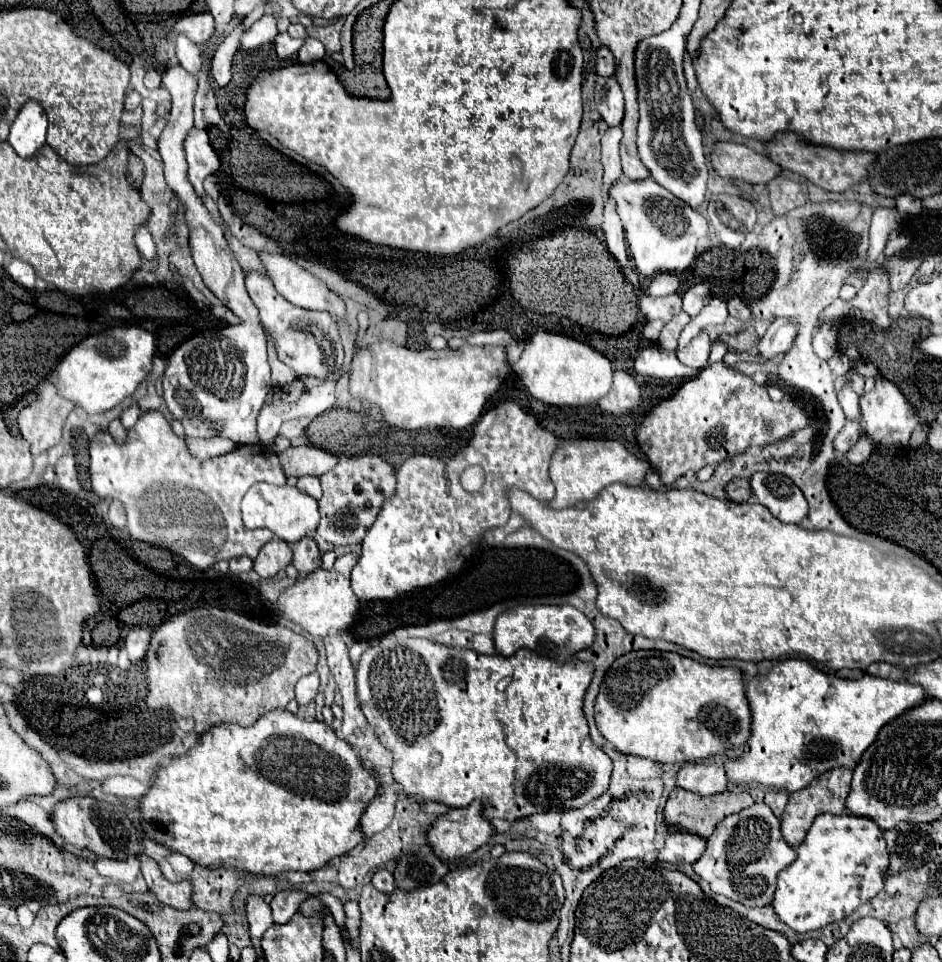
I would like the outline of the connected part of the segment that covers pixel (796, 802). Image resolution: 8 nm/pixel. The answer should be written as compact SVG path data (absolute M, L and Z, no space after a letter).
M839 766L839 768L827 770L827 774L821 774L819 778L815 778L807 788L791 794L787 808L781 816L781 830L783 830L785 840L791 846L799 846L803 842L803 838L807 836L807 830L811 828L813 818L817 814L823 814L823 812L843 814L845 812L845 798L849 794L849 784L851 784L851 768Z

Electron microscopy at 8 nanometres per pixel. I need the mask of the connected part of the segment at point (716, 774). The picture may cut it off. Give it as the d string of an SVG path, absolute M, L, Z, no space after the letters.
M685 764L675 776L677 788L691 790L699 796L711 796L727 788L725 770L715 764Z

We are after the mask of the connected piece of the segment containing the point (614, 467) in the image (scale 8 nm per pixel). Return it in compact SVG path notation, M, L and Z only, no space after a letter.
M591 438L563 440L563 444L553 452L549 464L549 476L557 488L557 494L549 505L555 510L560 510L565 506L573 506L581 500L593 500L605 486L615 482L639 486L643 484L647 468L649 468L647 462L639 460L617 440L591 440Z

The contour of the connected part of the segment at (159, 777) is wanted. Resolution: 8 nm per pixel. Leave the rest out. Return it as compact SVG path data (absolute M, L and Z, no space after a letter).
M287 710L261 716L251 728L221 724L205 732L197 746L155 770L151 788L141 796L141 828L145 836L171 852L181 852L205 868L235 868L255 876L283 870L313 872L331 858L343 856L363 842L359 818L377 794L373 772L365 770L353 748L319 720L305 720Z

